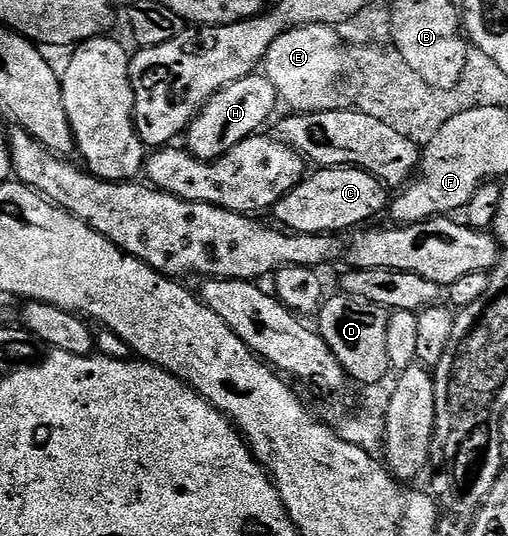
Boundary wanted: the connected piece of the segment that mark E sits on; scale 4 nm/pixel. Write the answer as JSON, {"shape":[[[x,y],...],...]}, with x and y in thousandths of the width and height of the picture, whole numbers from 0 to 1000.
{"shape":[[[604,45],[600,50],[565,54],[543,71],[522,106],[528,147],[541,164],[543,181],[571,200],[575,211],[632,211],[640,205],[675,203],[689,196],[679,172],[679,146],[687,131],[689,91],[675,80],[673,65],[657,47]]]}

